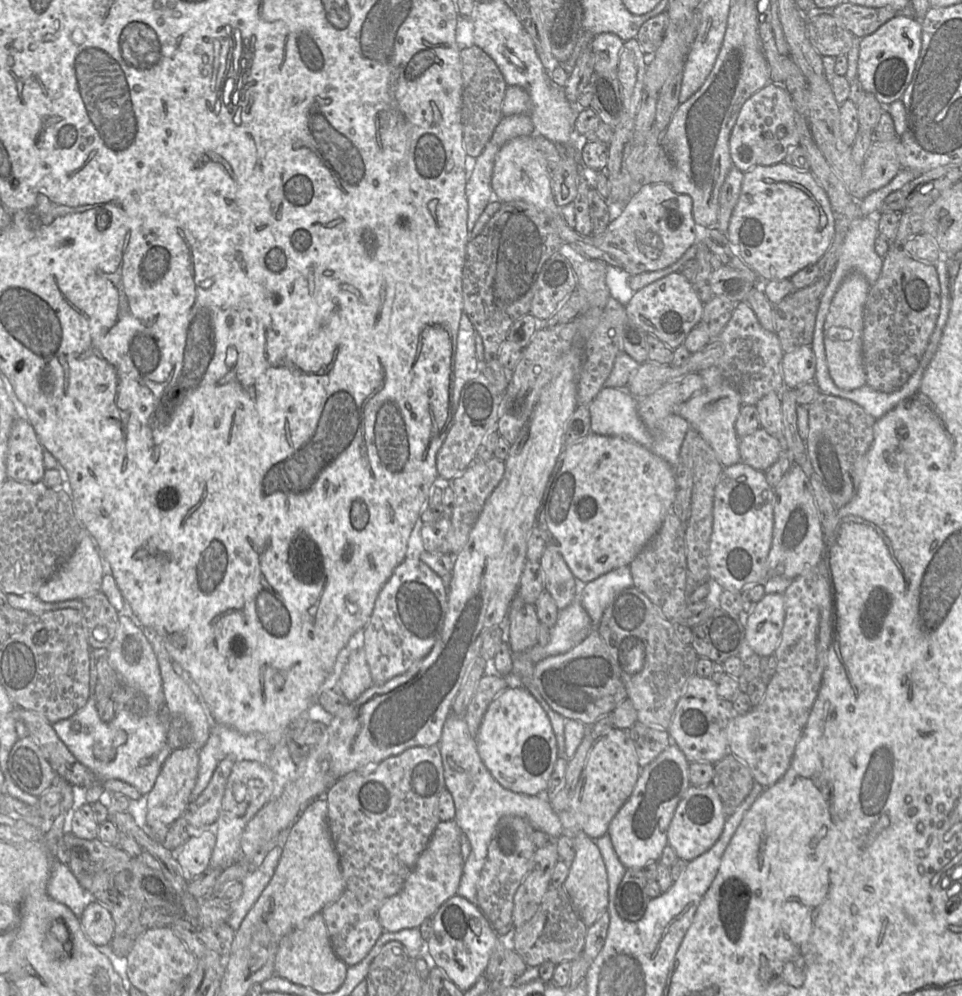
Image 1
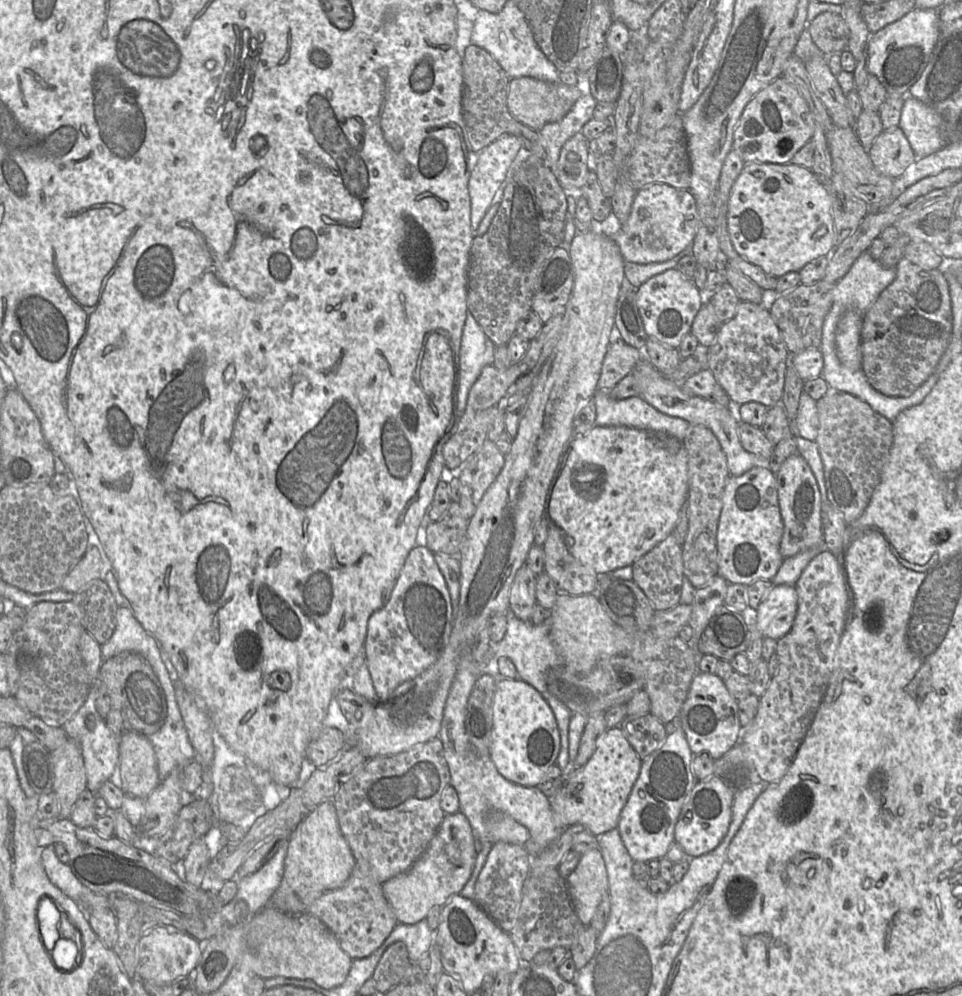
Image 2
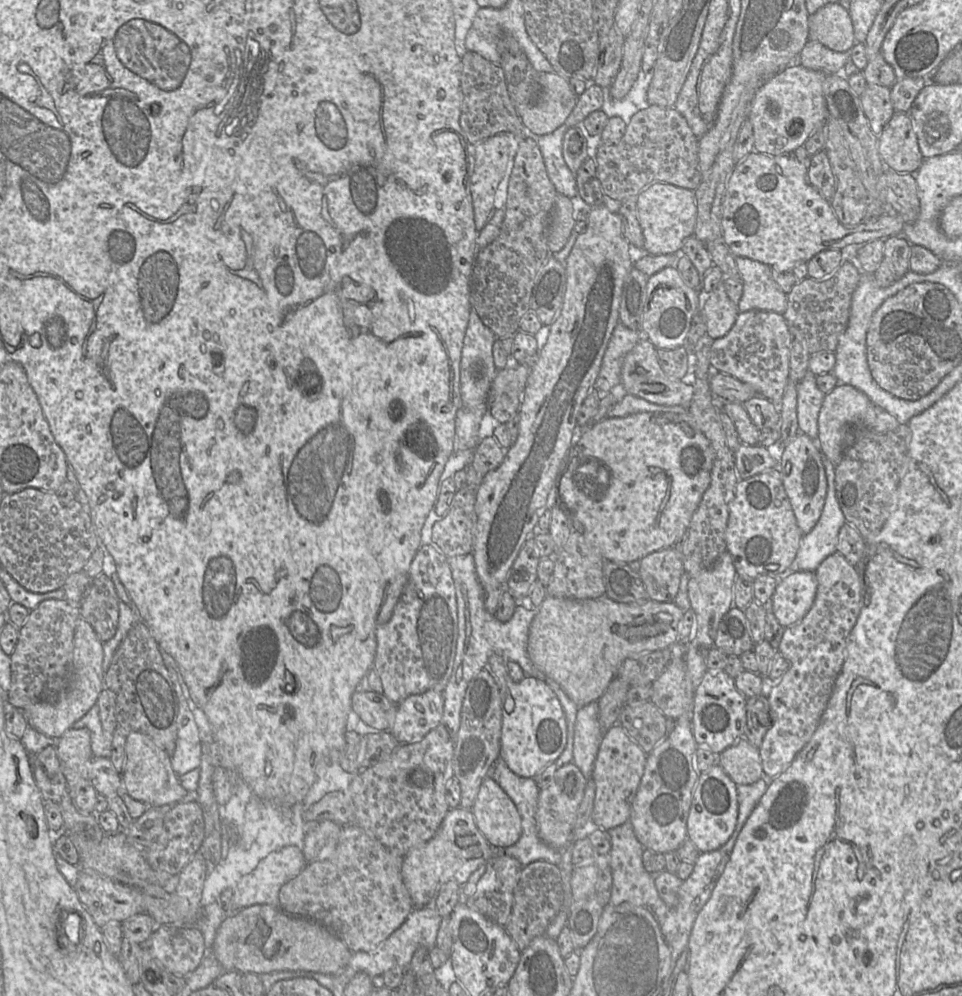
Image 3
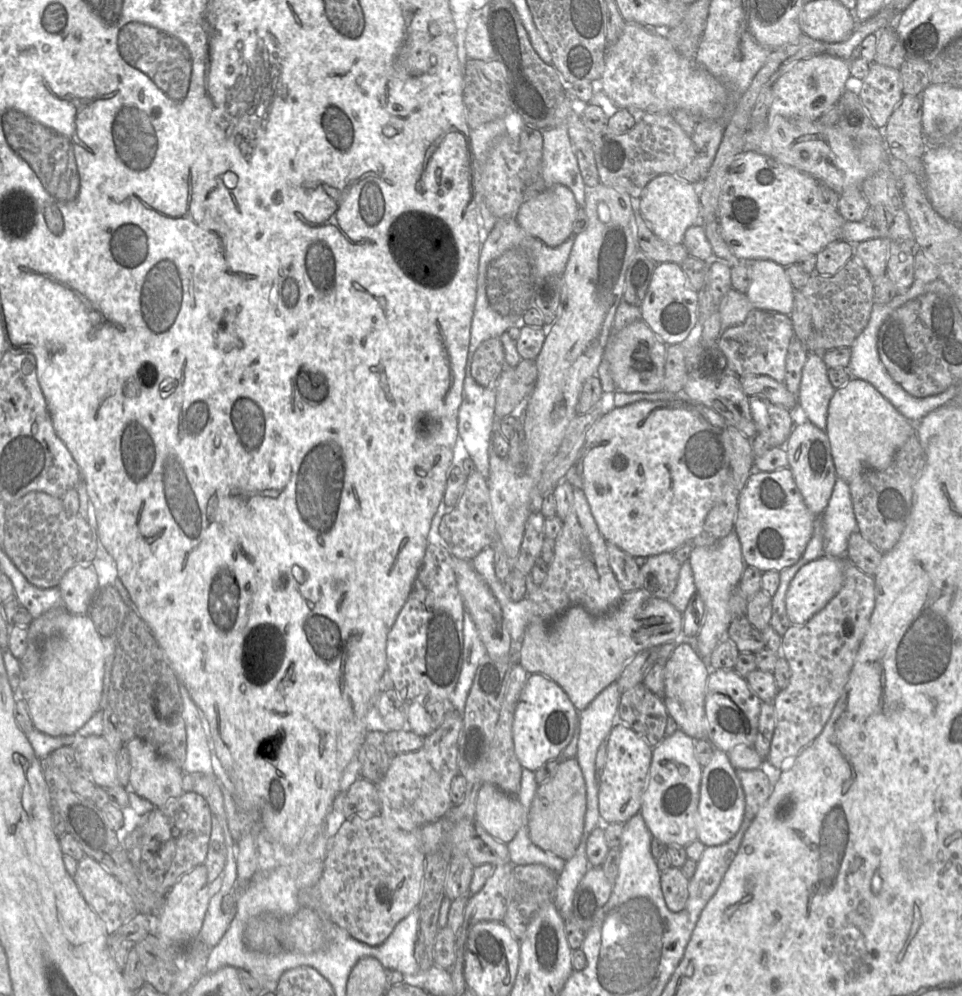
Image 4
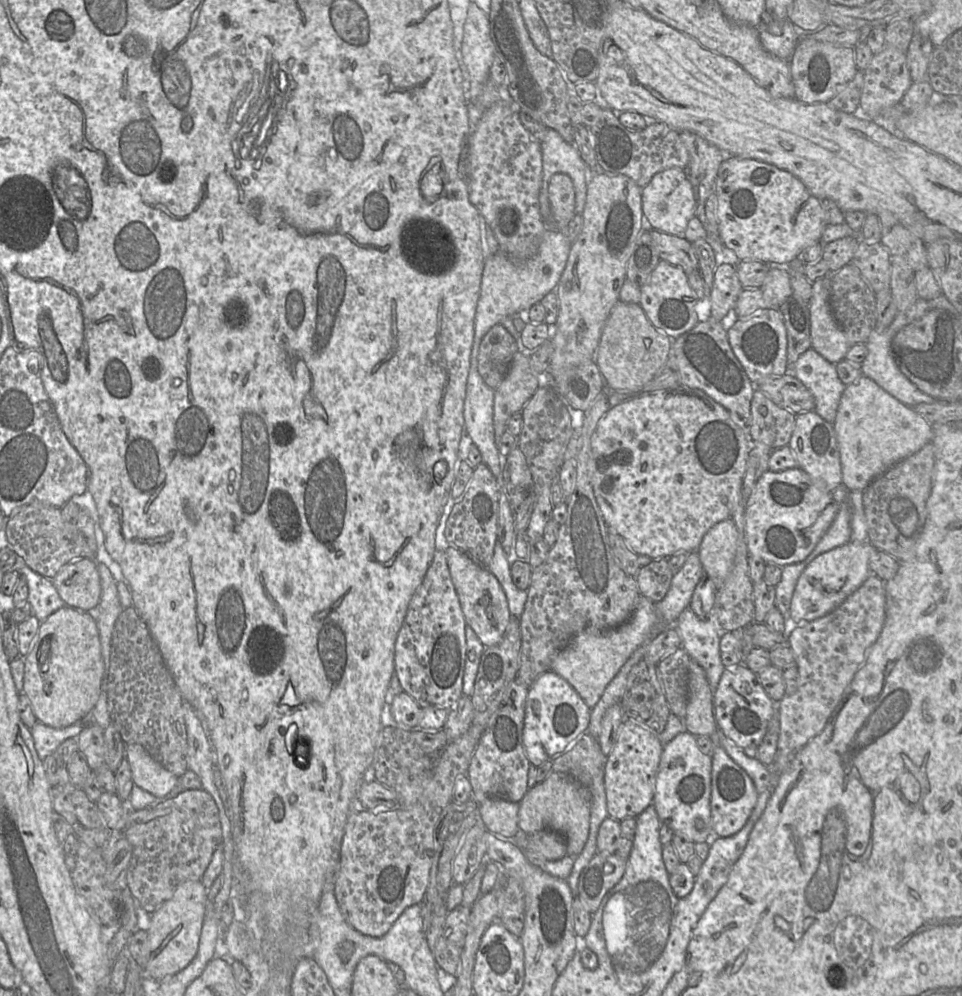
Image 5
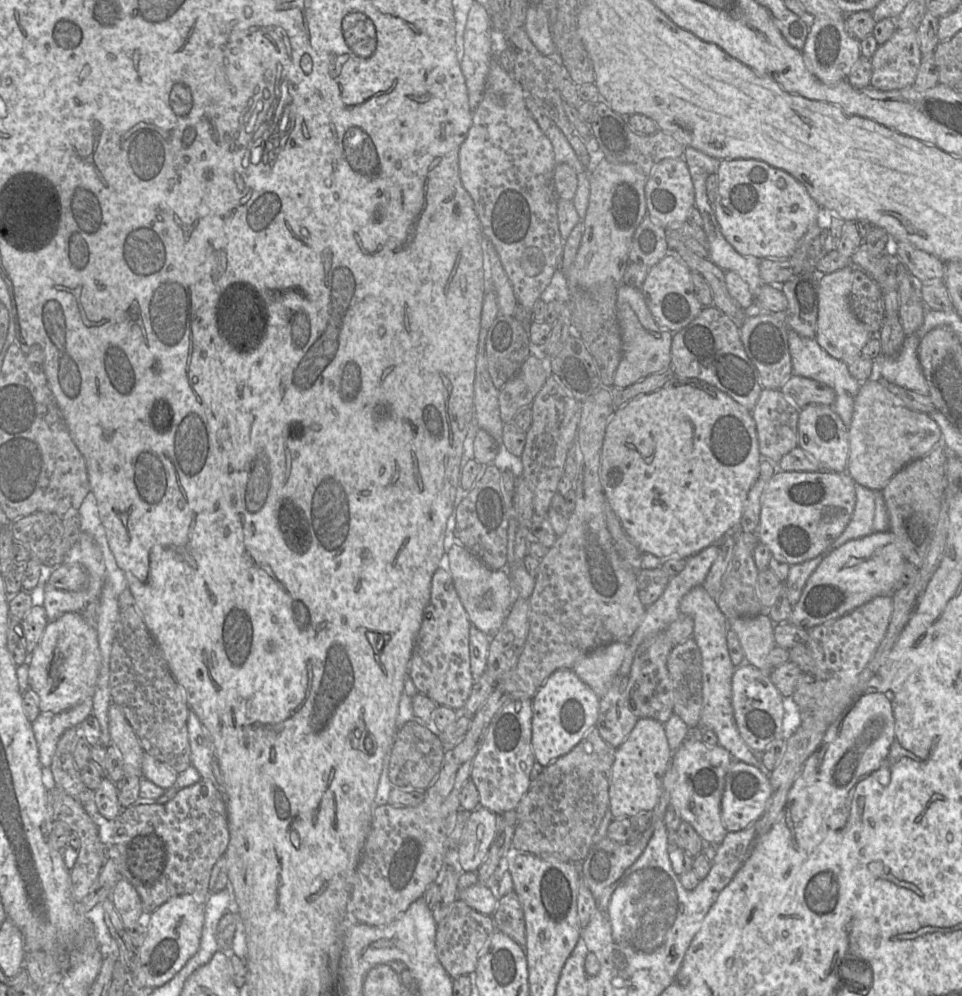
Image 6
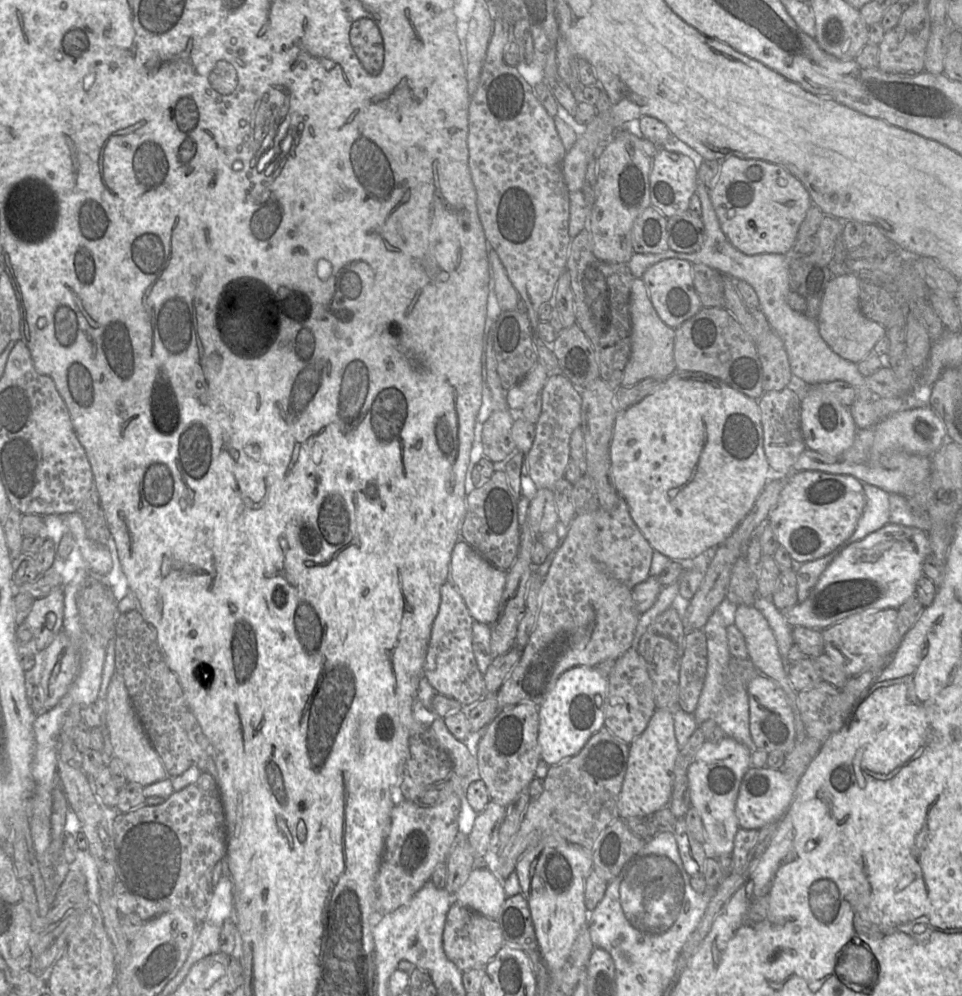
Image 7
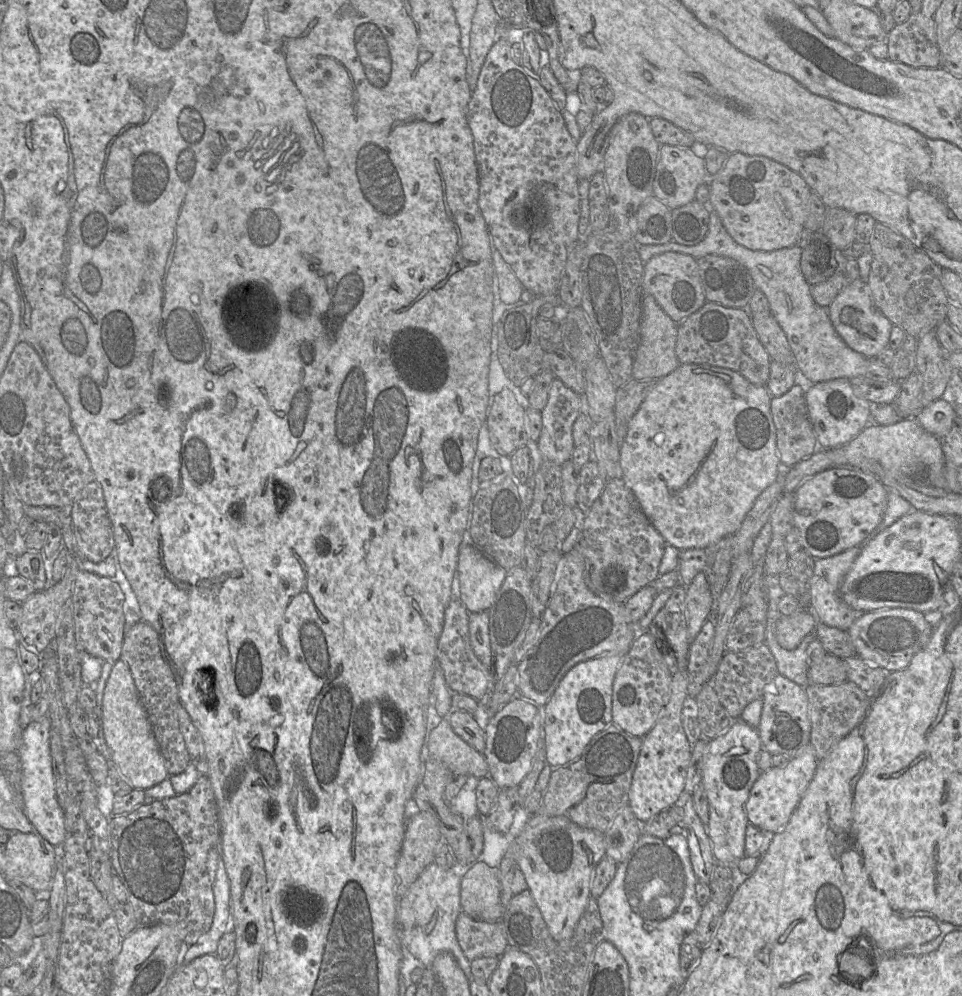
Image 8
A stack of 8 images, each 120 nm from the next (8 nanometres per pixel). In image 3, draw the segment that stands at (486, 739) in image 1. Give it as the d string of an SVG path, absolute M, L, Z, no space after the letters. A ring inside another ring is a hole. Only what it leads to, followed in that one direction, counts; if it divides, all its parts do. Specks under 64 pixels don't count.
M492 654L488 660L488 669L493 676L501 695L502 730L500 738L499 758L508 768L520 777L534 778L550 763L555 763L563 752L567 741L567 724L562 706L547 683L539 678L524 677L515 682L508 675L506 662L500 654Z

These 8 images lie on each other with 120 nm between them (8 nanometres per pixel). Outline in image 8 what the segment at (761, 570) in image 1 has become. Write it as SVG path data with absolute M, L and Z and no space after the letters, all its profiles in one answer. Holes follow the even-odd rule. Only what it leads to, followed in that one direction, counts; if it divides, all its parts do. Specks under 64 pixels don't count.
M833 467L813 475L794 491L793 527L800 533L802 549L814 559L823 559L858 545L881 522L887 495L887 488L874 475L859 469Z

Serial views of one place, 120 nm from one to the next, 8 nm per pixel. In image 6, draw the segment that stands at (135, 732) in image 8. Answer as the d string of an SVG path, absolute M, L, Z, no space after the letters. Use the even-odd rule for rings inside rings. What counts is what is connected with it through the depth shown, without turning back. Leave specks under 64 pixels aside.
M113 702L108 708L108 725L111 745L120 751L124 762L124 771L132 772L142 778L141 764L144 750L122 709Z

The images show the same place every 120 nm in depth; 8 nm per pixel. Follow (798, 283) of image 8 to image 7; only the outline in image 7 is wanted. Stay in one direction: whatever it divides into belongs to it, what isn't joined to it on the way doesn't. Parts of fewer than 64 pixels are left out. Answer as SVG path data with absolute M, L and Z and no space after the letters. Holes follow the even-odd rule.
M705 191L701 218L705 227L705 240L702 247L694 253L680 253L668 249L659 254L633 253L627 265L635 278L641 279L652 265L668 258L685 259L692 264L707 265L723 275L735 280L748 282L755 290L759 299L759 309L767 318L771 329L782 339L792 375L806 385L816 385L841 380L850 384L855 390L855 400L850 412L858 430L875 426L881 420L874 410L874 394L866 384L866 377L860 374L857 364L836 354L819 334L817 321L808 318L804 313L793 310L786 302L786 295L791 291L789 272L791 255L762 253L746 255L735 248L721 229L719 219L712 205L710 191Z

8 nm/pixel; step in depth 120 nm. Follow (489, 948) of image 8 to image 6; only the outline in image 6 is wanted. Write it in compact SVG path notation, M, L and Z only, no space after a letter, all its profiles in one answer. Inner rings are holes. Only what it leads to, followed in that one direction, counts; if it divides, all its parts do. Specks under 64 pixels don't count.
M459 899L453 903L448 914L437 925L435 939L438 959L453 980L460 976L473 976L479 955L496 930L492 916L476 912Z

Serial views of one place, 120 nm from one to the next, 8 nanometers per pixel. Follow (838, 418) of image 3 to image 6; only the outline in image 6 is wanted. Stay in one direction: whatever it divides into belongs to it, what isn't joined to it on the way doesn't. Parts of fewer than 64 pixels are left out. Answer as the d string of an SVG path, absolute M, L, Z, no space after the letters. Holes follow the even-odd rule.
M870 379L861 382L848 436L847 474L855 483L880 492L903 467L940 445L942 433L930 415L905 407L879 381Z

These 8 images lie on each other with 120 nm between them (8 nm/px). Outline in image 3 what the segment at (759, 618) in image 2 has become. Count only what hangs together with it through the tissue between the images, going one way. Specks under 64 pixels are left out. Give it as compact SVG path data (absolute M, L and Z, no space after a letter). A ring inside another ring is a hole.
M796 571L778 580L771 597L771 609L784 628L800 622L811 609L817 591L814 572Z

